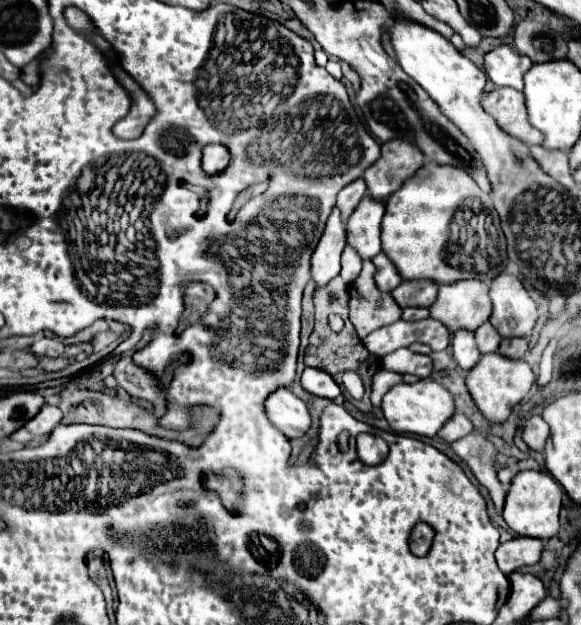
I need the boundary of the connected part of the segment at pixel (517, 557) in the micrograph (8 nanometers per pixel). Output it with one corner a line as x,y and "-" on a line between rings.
514,538
514,540
504,542
504,544
498,546
496,564
508,576
510,572
514,572
520,566
528,566
528,564
540,562
542,548
544,548
542,540
536,540
536,538

